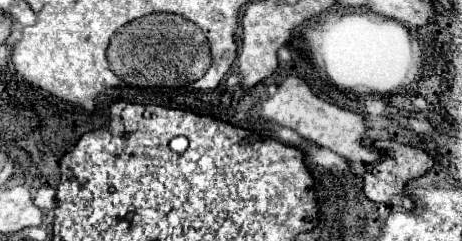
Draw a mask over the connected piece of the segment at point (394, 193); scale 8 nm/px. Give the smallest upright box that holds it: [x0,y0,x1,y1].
[361,141,433,209]

